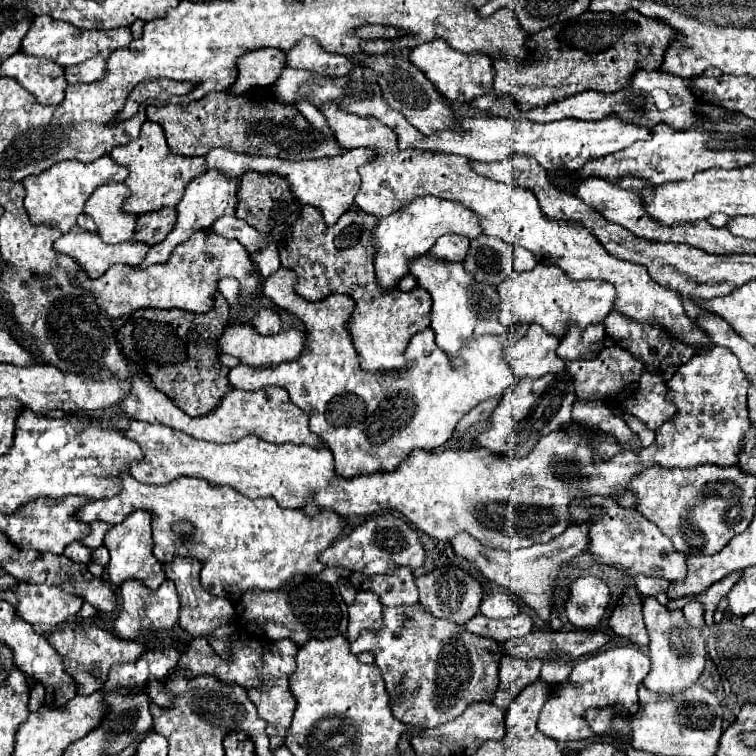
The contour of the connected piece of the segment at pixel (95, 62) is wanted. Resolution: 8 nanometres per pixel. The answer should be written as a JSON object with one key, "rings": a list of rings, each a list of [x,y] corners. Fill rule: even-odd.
{"rings":[[[92,56],[92,58],[84,60],[82,64],[66,68],[64,72],[66,72],[66,80],[70,84],[74,84],[74,82],[96,82],[96,80],[102,80],[106,74],[106,58],[104,56]]]}

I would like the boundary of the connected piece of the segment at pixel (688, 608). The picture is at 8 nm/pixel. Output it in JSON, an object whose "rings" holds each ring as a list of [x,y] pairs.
{"rings":[[[688,602],[684,608],[682,608],[686,620],[690,626],[694,628],[702,628],[704,626],[704,606],[700,602]]]}

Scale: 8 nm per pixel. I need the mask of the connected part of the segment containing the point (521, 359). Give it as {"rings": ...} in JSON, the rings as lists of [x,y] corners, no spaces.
{"rings":[[[532,324],[522,338],[506,342],[506,358],[512,366],[514,378],[538,380],[544,374],[562,374],[566,362],[556,356],[558,342],[542,326]]]}

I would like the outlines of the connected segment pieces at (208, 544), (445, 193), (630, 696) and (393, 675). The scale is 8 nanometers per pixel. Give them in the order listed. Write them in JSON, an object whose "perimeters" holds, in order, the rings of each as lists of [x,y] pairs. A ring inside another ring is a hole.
{"perimeters":[[[[122,472],[120,476],[120,492],[112,498],[102,500],[90,500],[86,502],[78,512],[76,518],[80,522],[92,522],[102,520],[106,524],[118,524],[134,510],[148,510],[152,512],[152,536],[154,536],[154,556],[166,564],[172,562],[174,556],[192,556],[200,562],[204,562],[200,570],[202,586],[212,596],[222,596],[232,600],[232,594],[236,596],[236,604],[240,604],[246,590],[280,590],[284,584],[292,582],[294,576],[304,574],[312,576],[326,568],[318,560],[318,554],[330,546],[330,542],[342,532],[344,518],[336,512],[328,510],[324,518],[308,518],[302,510],[290,510],[280,508],[274,498],[244,498],[232,488],[212,488],[208,482],[202,482],[200,478],[180,476],[174,478],[168,484],[142,484],[134,480],[130,474]],[[178,522],[190,522],[192,532],[190,534],[178,534],[174,532],[174,524]]],[[[324,104],[320,112],[328,118],[330,128],[336,134],[340,148],[372,148],[376,156],[358,168],[362,186],[356,194],[356,206],[372,216],[384,216],[400,206],[406,206],[412,198],[418,196],[438,196],[444,200],[460,202],[462,206],[476,212],[482,234],[500,236],[504,242],[512,246],[522,246],[530,250],[540,264],[554,264],[564,270],[564,274],[572,280],[586,280],[586,278],[602,278],[610,282],[616,290],[616,312],[624,314],[634,322],[654,324],[672,338],[684,344],[700,344],[698,354],[704,354],[712,348],[708,334],[696,326],[684,306],[680,296],[674,290],[664,290],[658,282],[652,282],[646,266],[624,262],[608,254],[600,242],[584,228],[580,222],[570,220],[552,220],[542,214],[536,196],[522,188],[522,186],[508,186],[486,176],[480,176],[472,170],[472,162],[464,156],[444,154],[444,152],[428,152],[428,150],[398,150],[396,134],[392,128],[384,126],[374,118],[362,118],[356,114],[348,114],[338,110],[336,104]]],[[[632,646],[610,648],[610,650],[590,656],[588,660],[580,660],[574,666],[572,674],[566,678],[566,682],[556,690],[554,696],[548,698],[548,702],[540,710],[538,730],[542,734],[546,734],[548,738],[556,740],[558,744],[590,740],[598,734],[592,732],[592,728],[586,720],[586,712],[610,708],[614,714],[612,722],[610,722],[610,726],[614,730],[612,738],[618,744],[618,750],[626,754],[626,750],[632,748],[632,744],[628,740],[632,734],[632,730],[628,726],[628,718],[632,714],[636,714],[636,710],[638,710],[638,684],[646,678],[648,670],[650,670],[650,658]]],[[[422,604],[384,606],[382,628],[360,632],[350,644],[350,652],[372,652],[376,656],[394,718],[418,728],[440,726],[464,712],[468,704],[492,700],[498,690],[500,644],[470,634],[450,620],[432,618]]]]}

